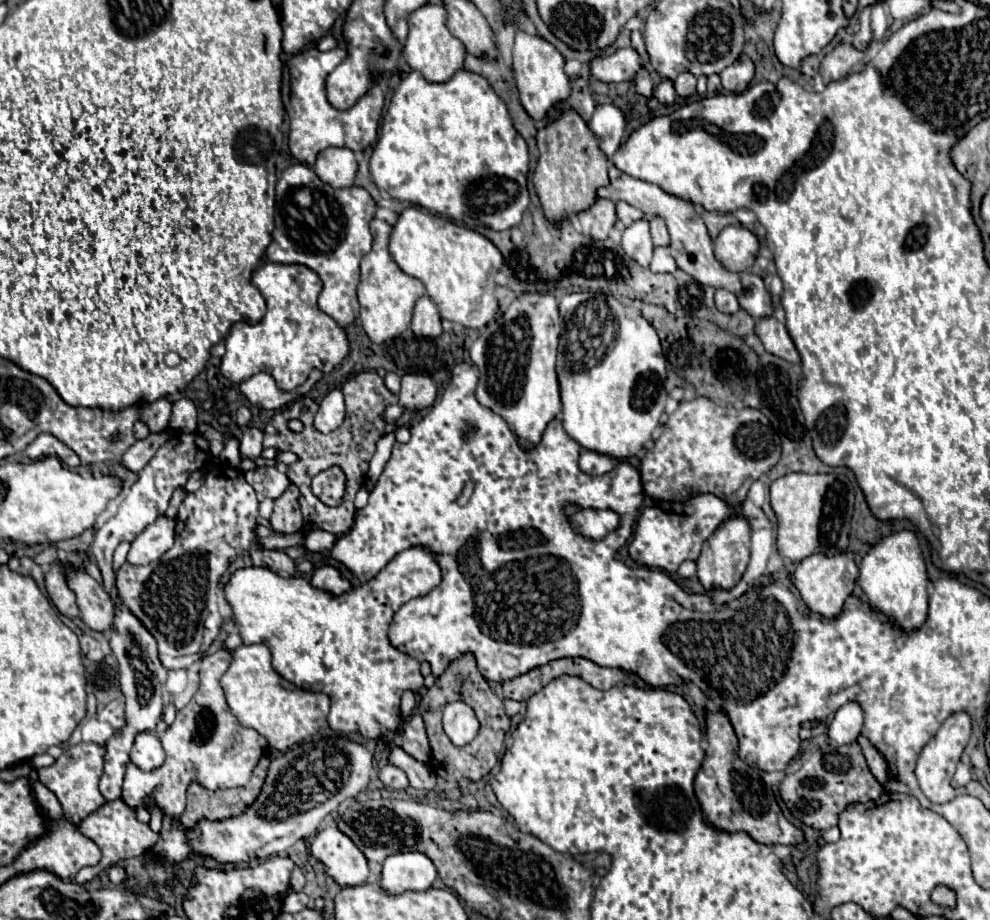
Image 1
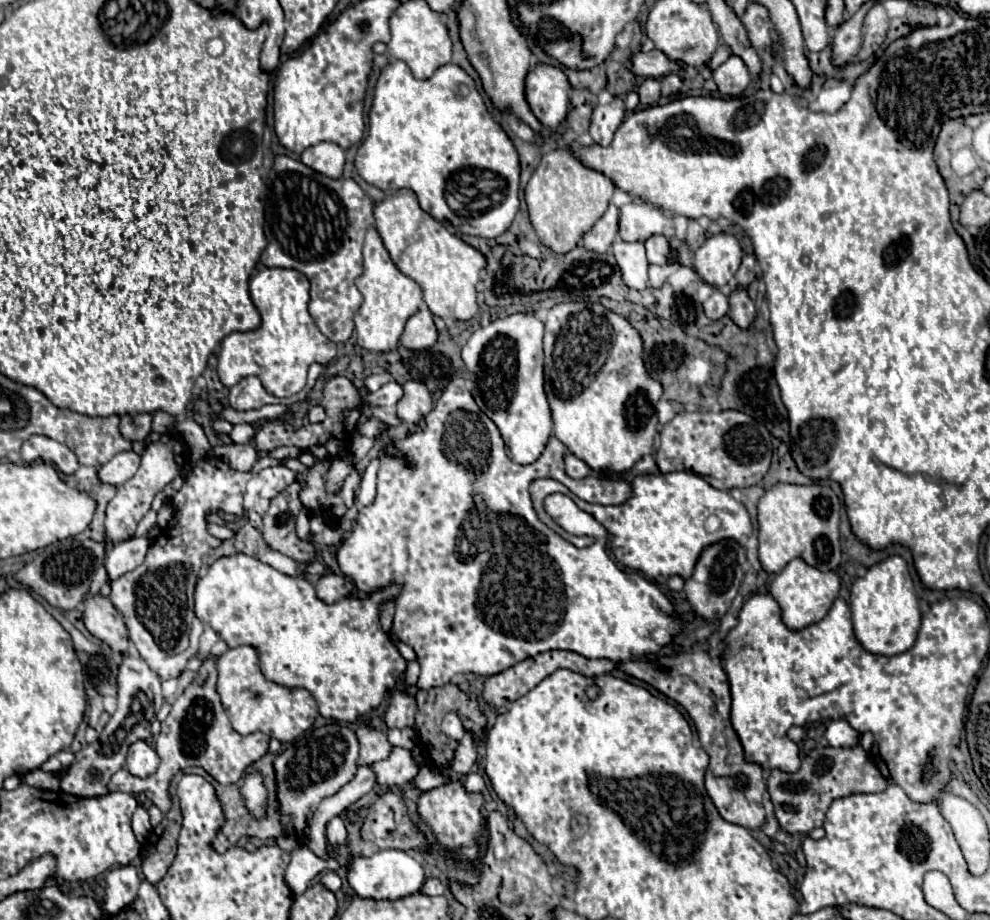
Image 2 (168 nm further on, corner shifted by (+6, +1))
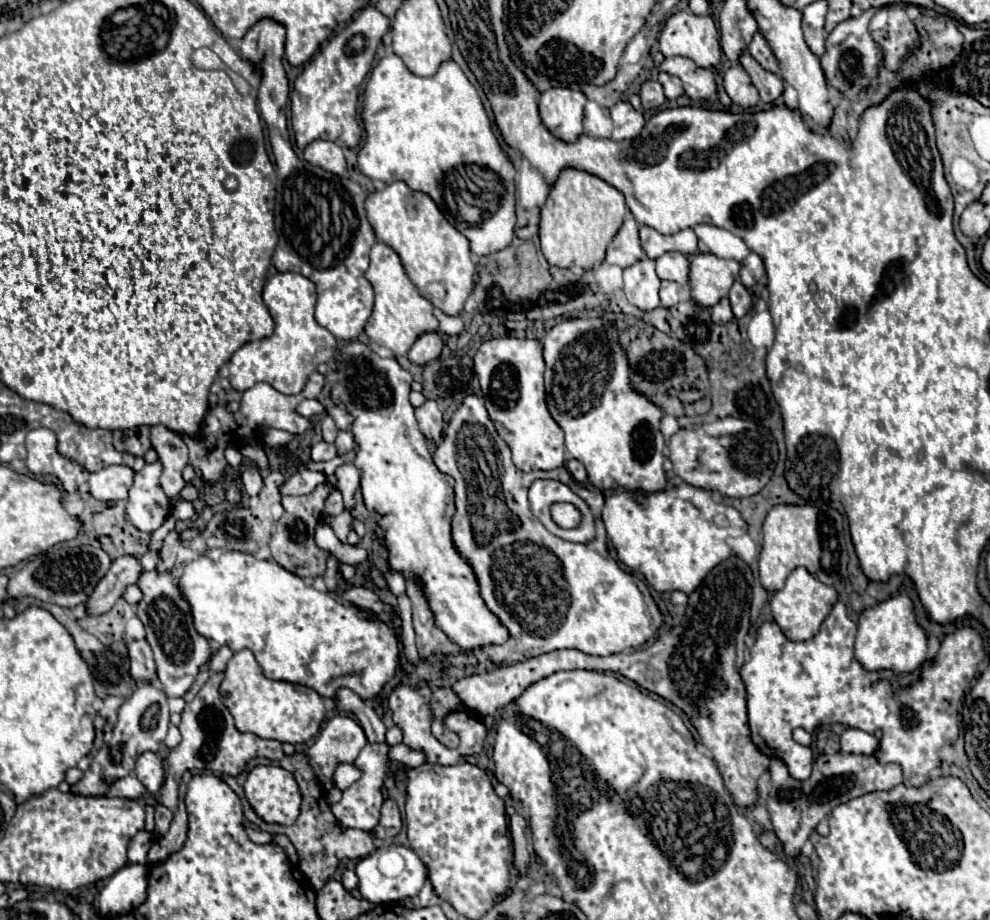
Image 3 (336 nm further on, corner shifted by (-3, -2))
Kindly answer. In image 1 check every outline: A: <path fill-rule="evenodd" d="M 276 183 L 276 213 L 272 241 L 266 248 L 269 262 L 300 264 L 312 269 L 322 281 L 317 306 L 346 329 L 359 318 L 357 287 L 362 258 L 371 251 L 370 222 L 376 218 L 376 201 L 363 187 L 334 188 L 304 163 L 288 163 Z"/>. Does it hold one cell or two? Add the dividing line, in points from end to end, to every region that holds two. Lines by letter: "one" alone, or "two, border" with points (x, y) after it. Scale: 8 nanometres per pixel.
A: one

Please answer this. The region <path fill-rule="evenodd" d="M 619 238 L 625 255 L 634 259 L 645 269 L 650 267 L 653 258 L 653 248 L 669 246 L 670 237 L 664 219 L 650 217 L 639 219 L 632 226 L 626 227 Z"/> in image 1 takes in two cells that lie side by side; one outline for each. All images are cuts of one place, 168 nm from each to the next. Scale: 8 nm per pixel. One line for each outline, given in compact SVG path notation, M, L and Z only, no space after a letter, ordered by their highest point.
M650 217L648 220L653 248L669 246L670 237L664 219L661 217Z
M639 219L632 226L626 227L619 238L625 255L634 259L638 265L645 269L650 267L653 258L653 244L648 219Z

